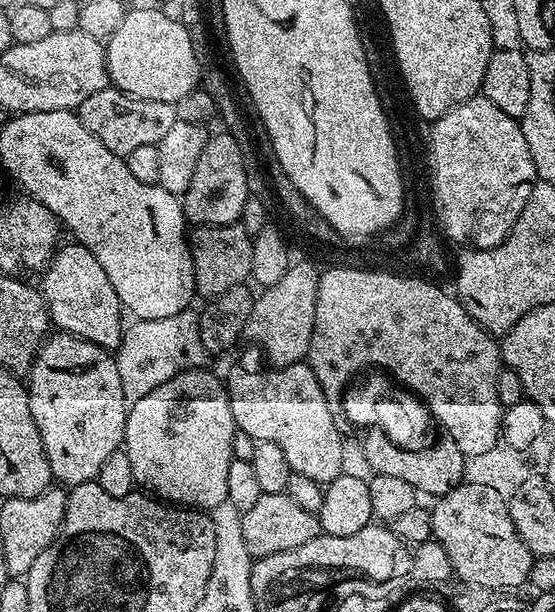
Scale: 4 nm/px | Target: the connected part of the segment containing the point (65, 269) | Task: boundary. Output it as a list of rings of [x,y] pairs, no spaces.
[[[63,242],[55,250],[40,275],[40,290],[50,314],[50,322],[59,332],[92,341],[105,351],[117,352],[124,330],[124,308],[120,297],[116,297],[116,289],[112,289],[108,273],[104,273],[100,261],[92,257],[90,250],[80,242],[69,242]]]

